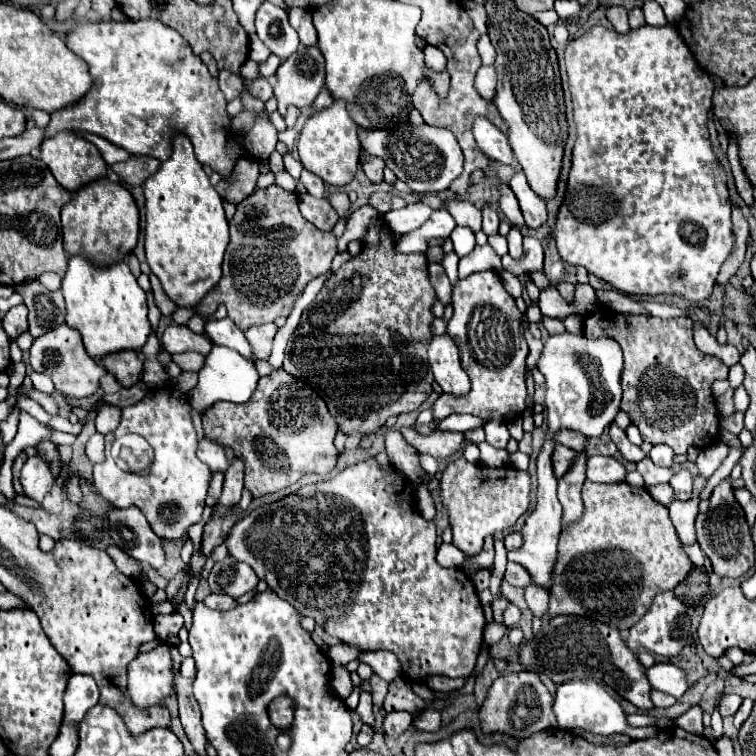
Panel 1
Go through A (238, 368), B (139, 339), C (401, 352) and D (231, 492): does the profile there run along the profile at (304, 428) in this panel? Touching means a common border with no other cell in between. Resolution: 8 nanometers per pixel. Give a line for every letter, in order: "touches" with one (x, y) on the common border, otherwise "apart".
A: touches (234, 401)
B: apart
C: touches (315, 393)
D: touches (244, 468)

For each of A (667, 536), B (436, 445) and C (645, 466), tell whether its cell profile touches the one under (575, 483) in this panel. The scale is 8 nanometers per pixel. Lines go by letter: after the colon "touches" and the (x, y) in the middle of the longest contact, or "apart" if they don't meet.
A: touches (583, 506)
B: apart
C: apart

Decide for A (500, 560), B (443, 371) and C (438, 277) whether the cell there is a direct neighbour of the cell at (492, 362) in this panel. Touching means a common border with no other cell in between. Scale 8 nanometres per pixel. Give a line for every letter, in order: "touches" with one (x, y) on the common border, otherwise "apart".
A: apart
B: touches (461, 367)
C: touches (451, 294)

